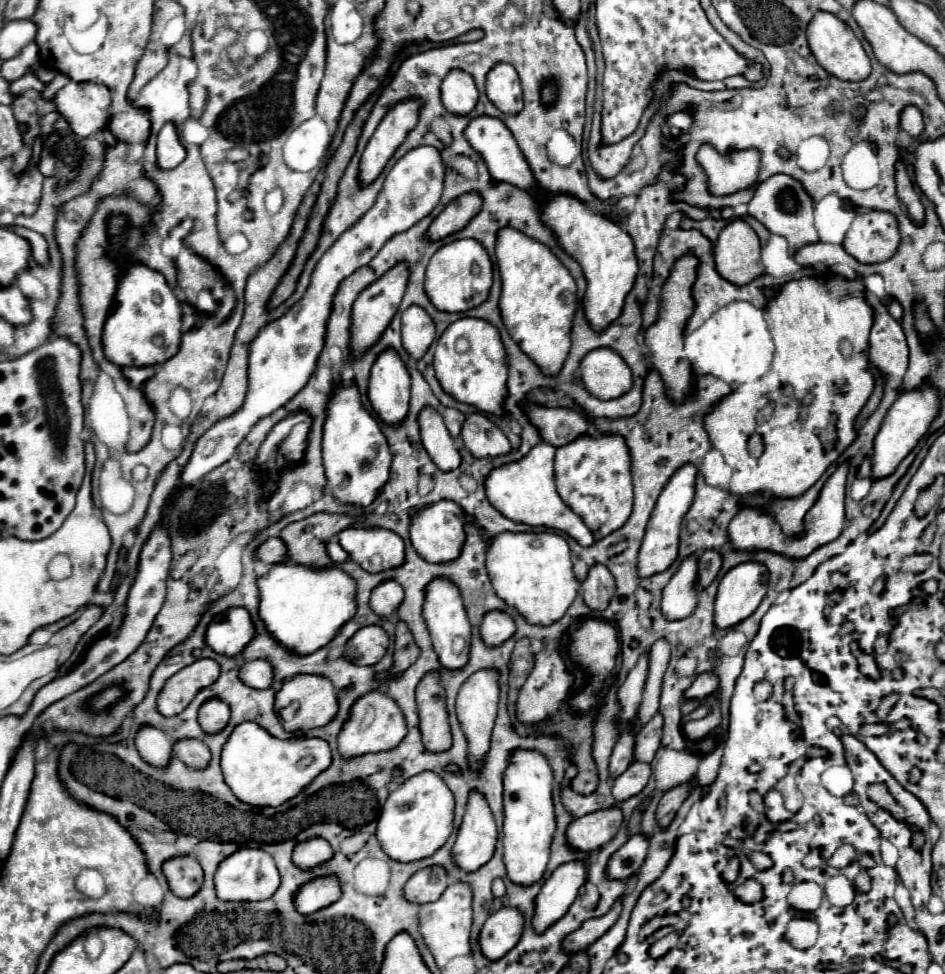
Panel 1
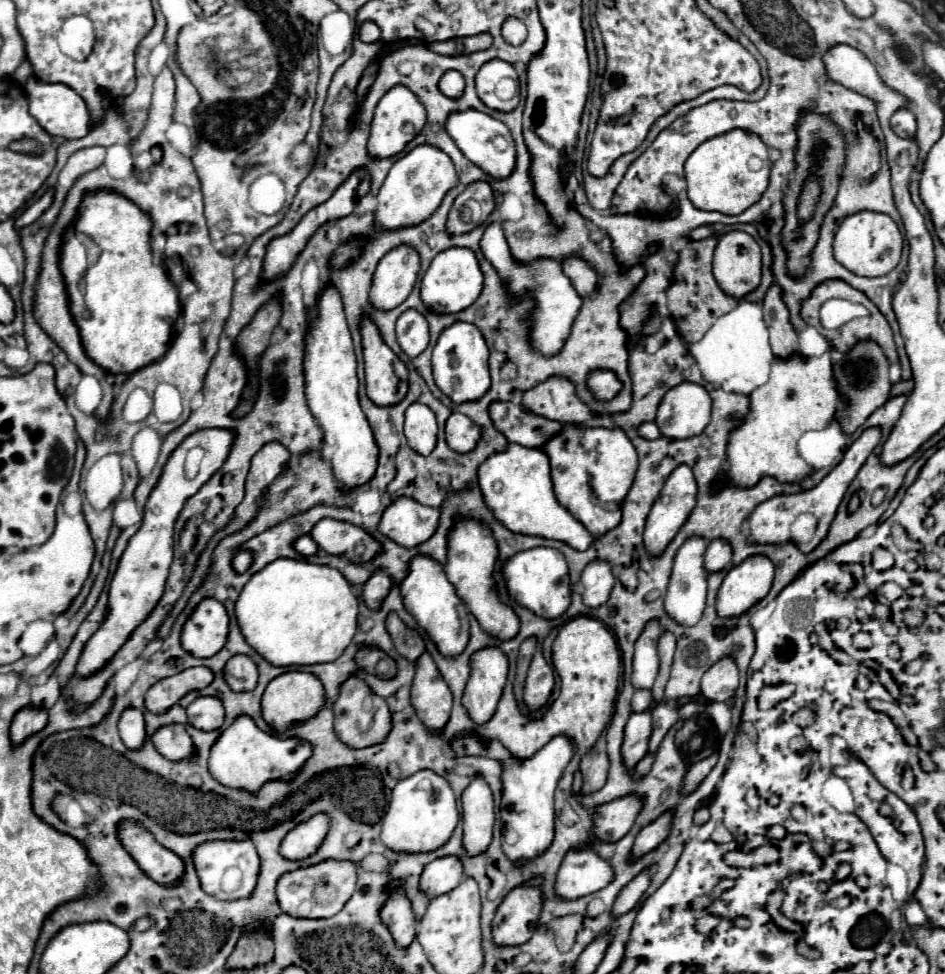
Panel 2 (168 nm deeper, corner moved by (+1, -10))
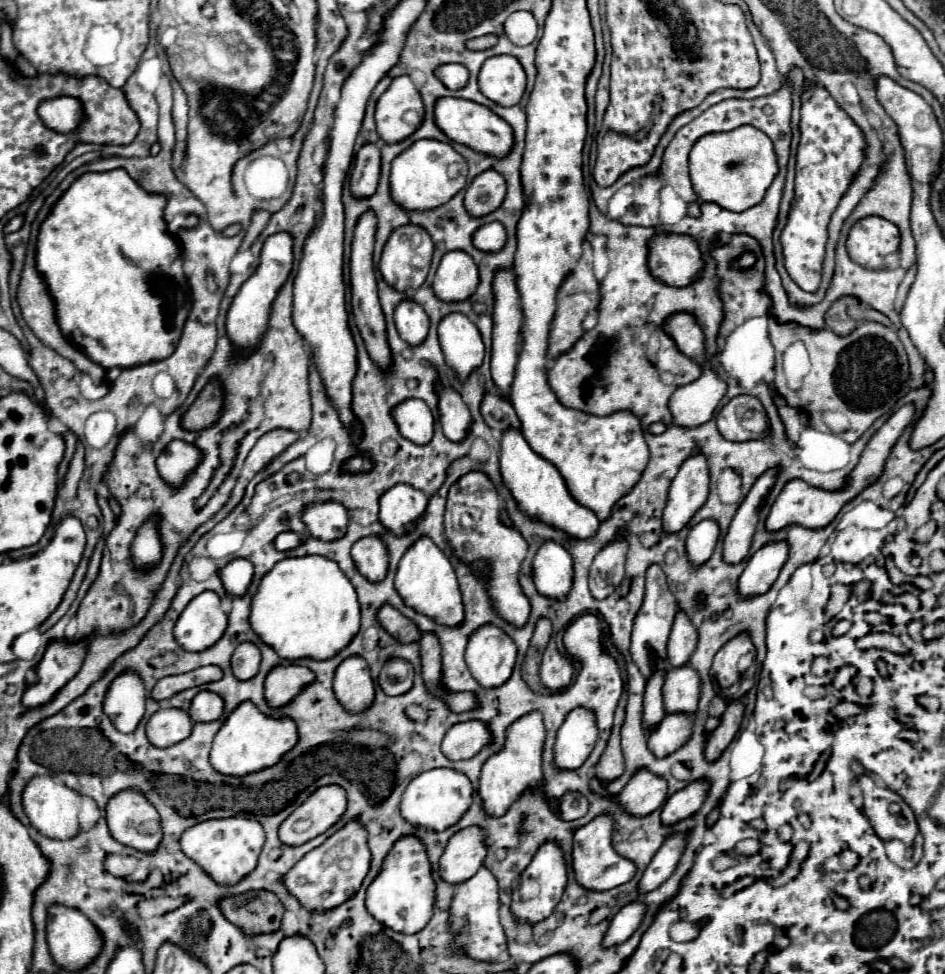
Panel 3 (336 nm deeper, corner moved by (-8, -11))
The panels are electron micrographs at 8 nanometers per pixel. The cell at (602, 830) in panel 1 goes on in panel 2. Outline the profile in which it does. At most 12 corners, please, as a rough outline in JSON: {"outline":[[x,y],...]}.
{"outline":[[626,794],[594,808],[594,834],[618,842],[642,810]]}

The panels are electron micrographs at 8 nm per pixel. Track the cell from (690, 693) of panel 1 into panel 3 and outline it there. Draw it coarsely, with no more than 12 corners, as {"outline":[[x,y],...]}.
{"outline":[[743,633],[715,655],[711,675],[719,689],[737,681],[737,661],[755,655],[751,639]]}

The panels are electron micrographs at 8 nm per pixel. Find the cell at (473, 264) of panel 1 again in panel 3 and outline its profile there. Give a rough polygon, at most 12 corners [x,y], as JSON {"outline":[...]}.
{"outline":[[449,251],[433,279],[435,295],[465,301],[479,283],[473,257]]}

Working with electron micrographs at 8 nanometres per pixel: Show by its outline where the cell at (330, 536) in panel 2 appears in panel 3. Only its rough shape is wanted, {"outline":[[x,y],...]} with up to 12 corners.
{"outline":[[313,503],[303,511],[311,537],[345,535],[349,513],[339,503]]}

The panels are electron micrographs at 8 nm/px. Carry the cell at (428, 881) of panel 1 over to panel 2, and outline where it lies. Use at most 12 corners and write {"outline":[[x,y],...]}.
{"outline":[[458,856],[432,860],[420,888],[432,898],[464,880]]}

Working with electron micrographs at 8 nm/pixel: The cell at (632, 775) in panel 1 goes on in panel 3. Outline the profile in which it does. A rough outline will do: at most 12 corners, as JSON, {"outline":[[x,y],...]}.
{"outline":[[665,715],[649,735],[655,757],[677,751],[691,735],[691,717]]}

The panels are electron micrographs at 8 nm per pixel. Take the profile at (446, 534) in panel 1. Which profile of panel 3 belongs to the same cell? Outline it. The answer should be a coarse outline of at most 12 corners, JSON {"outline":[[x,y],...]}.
{"outline":[[395,485],[379,499],[379,521],[393,535],[413,531],[429,497]]}

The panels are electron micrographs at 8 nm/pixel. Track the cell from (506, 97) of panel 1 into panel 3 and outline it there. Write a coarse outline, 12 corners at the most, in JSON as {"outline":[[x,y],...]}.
{"outline":[[511,55],[489,57],[481,93],[513,107],[525,93],[525,71]]}

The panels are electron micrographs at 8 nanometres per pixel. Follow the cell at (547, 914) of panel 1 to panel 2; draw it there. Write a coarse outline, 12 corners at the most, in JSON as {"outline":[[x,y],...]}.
{"outline":[[572,848],[556,894],[574,900],[602,890],[614,870],[592,848]]}

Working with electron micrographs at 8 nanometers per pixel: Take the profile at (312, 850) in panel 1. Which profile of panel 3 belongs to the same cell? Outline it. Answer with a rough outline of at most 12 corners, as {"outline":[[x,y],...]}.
{"outline":[[321,787],[283,821],[279,839],[299,847],[345,809],[341,787]]}

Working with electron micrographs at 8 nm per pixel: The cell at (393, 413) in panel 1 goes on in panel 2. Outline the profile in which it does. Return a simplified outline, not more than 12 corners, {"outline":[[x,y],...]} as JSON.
{"outline":[[362,318],[368,398],[390,406],[408,392],[408,368]]}

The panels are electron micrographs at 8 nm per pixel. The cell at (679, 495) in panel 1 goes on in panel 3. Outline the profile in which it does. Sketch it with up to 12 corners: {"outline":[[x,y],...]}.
{"outline":[[703,455],[675,475],[663,509],[663,531],[677,533],[709,495]]}

